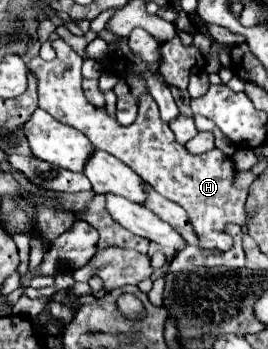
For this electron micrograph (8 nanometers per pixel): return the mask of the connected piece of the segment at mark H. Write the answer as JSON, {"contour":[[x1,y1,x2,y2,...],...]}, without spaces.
{"contour":[[56,40,56,58,52,62,42,60,40,56,32,60,30,70,38,76,38,94,40,108,52,114,62,124,74,126,82,130,90,138,90,142,104,150,124,164,128,164,146,184,150,184,164,198,180,204,194,224,194,230,200,240,200,248,226,252,234,246,230,234,226,234,228,224,236,224,240,228,248,226,250,212,246,210,246,200,250,196,248,188,236,188,234,176,236,168,230,156,220,152,204,152,200,156,192,156,186,152,182,144,176,142,174,132,166,122,162,122,158,106,150,94,138,96,138,118,132,126,122,126,116,118,106,112,98,112,94,104,90,104,82,92,82,58,62,40]]}

